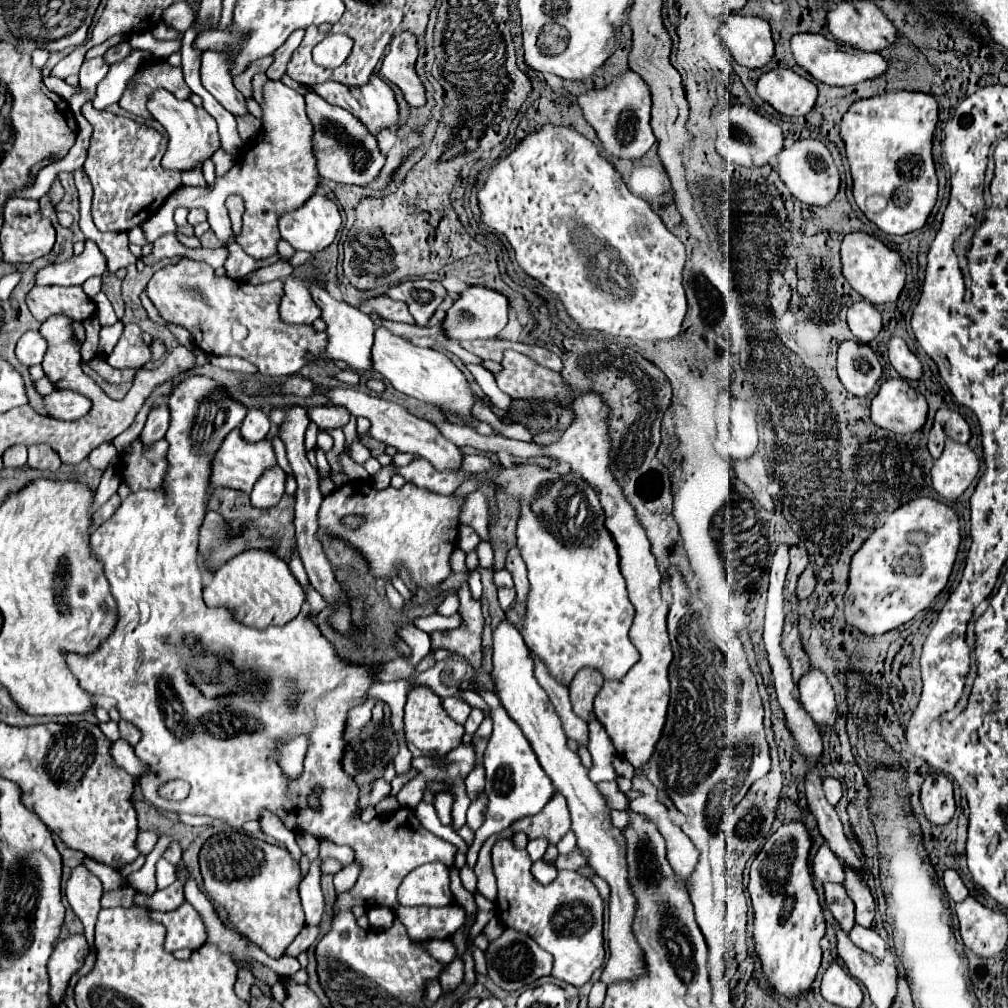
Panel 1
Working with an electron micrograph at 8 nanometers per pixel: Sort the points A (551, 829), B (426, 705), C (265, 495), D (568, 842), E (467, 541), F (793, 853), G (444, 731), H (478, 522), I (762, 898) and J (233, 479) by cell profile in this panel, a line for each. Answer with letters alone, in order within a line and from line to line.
A
B G
C
D
E
F I
H
J

